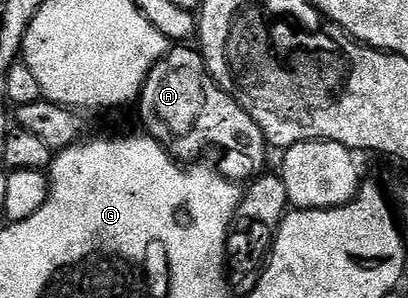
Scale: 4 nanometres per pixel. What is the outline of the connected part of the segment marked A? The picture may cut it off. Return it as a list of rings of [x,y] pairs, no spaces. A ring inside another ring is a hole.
[[[173,47],[166,52],[161,60],[153,65],[153,70],[147,75],[147,79],[141,88],[141,95],[137,101],[137,107],[141,111],[141,121],[145,124],[144,132],[154,137],[164,149],[178,162],[193,163],[204,149],[214,145],[221,152],[221,165],[219,172],[229,181],[248,183],[264,174],[265,149],[267,142],[259,123],[243,111],[243,107],[227,91],[223,91],[213,81],[209,69],[205,66],[205,59],[196,48]]]

